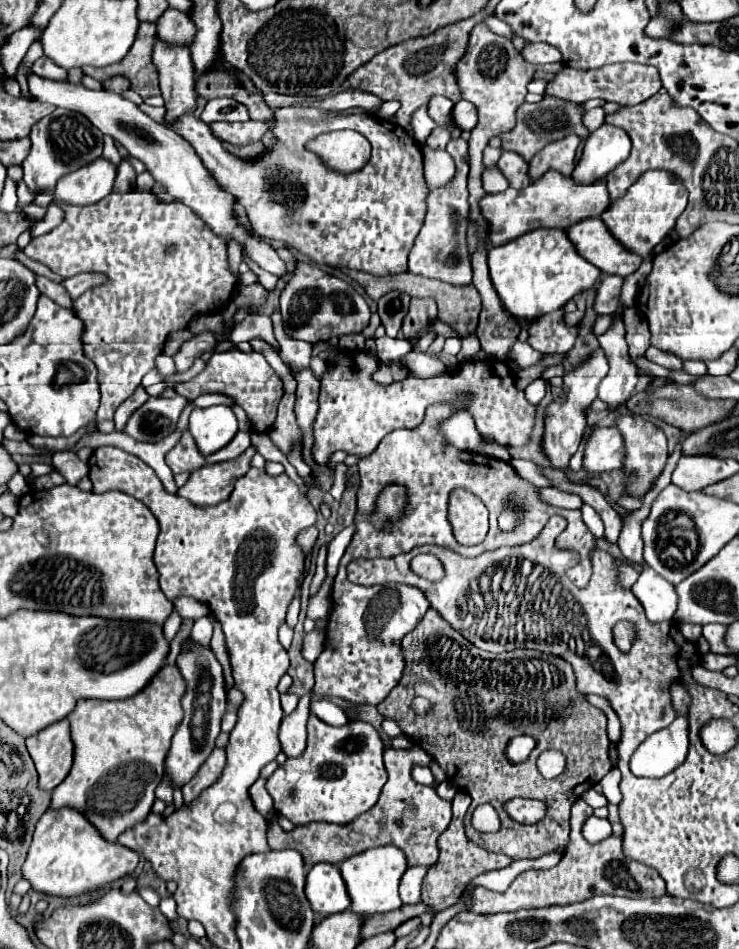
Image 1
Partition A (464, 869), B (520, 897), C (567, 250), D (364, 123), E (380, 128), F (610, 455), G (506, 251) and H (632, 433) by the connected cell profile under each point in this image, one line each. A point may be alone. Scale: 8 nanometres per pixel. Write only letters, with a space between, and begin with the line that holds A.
A
B
C G
D E
F
H

